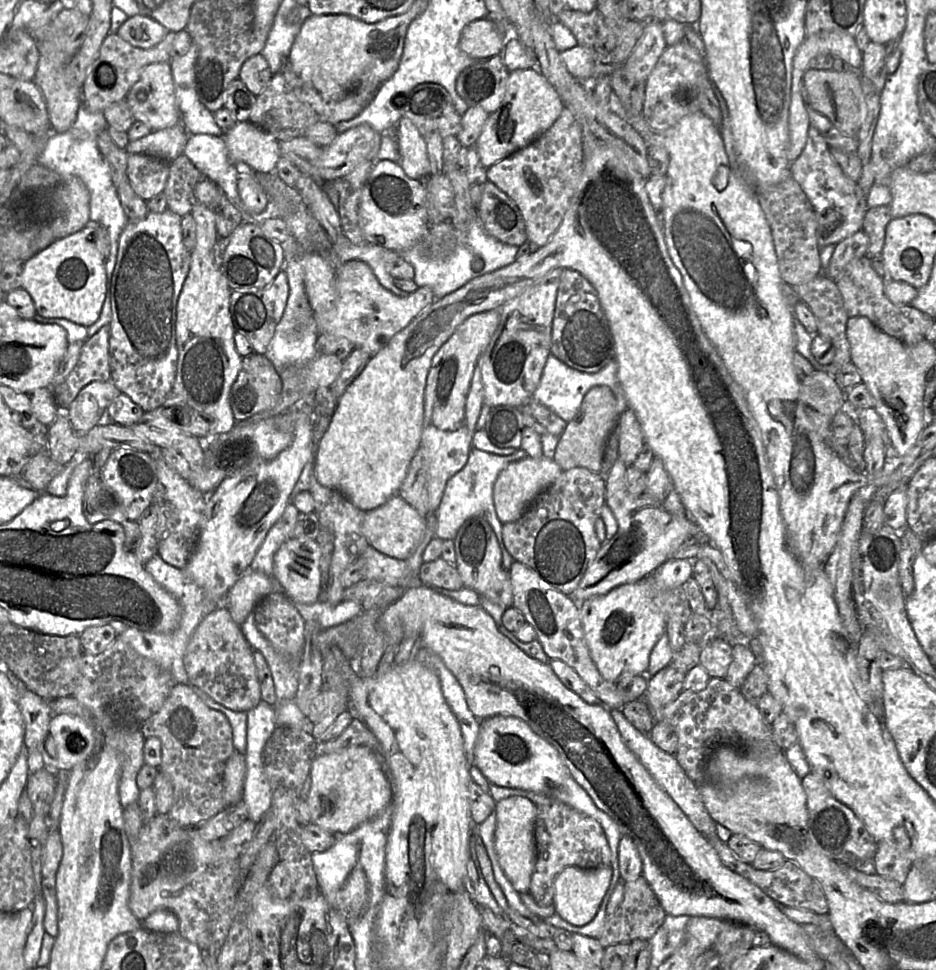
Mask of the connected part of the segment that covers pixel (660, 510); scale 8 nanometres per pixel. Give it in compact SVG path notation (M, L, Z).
M618 458L605 478L605 503L617 520L618 531L602 545L571 596L578 604L605 595L620 585L640 581L668 561L687 539L700 534L688 514L685 516L668 512L659 500L646 491L639 495L630 494L625 483L626 468L626 464Z

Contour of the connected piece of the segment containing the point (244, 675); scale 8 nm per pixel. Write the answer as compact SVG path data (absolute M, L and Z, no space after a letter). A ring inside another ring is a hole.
M227 606L220 607L200 622L189 639L184 655L188 680L226 708L248 712L262 701L253 653L254 649L245 638L241 627L233 622Z

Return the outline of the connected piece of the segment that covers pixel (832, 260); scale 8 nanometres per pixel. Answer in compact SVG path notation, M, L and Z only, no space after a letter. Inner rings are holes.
M863 230L855 232L834 246L833 253L823 267L822 273L837 283L849 263L868 255L868 247L868 235Z

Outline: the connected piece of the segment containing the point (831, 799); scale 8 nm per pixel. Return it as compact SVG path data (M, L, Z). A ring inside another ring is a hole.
M812 771L803 779L807 797L808 830L819 848L837 863L851 866L872 866L877 843L854 811L836 799L823 781Z

